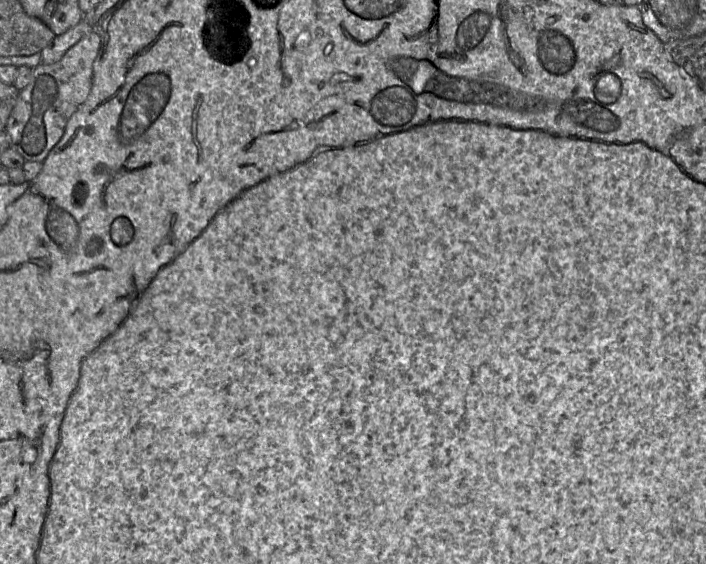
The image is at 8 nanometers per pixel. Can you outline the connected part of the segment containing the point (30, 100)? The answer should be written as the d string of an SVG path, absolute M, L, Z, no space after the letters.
M95 30L83 36L75 45L69 48L63 57L53 64L39 64L32 71L29 84L19 91L17 102L7 121L5 131L11 139L11 146L25 161L43 163L49 152L59 142L71 116L87 99L93 79L93 64L101 46L100 35Z

